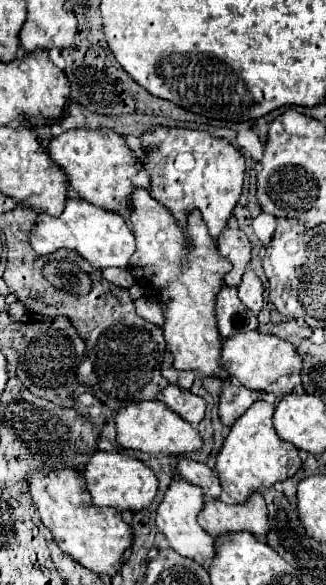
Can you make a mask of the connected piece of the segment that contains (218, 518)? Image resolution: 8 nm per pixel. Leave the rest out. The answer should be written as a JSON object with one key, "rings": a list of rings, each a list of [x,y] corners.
{"rings":[[[251,494],[245,504],[223,504],[219,500],[207,500],[199,514],[199,524],[213,540],[233,532],[249,532],[253,536],[265,536],[269,532],[267,506],[261,494]]]}

